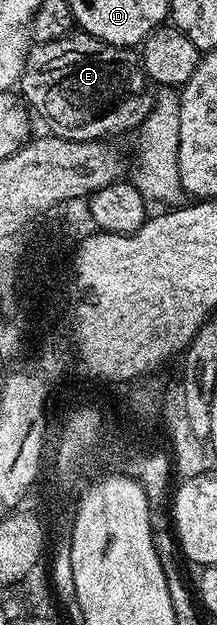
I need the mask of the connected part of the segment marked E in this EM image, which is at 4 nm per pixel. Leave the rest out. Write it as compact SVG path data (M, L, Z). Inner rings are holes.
M83 30L73 31L61 40L29 47L24 62L24 73L18 81L19 95L33 113L41 112L50 123L57 124L60 127L57 129L69 140L93 142L101 141L104 132L112 132L115 128L124 132L127 128L135 129L143 124L154 103L150 92L148 96L148 87L150 81L145 76L143 63L135 51L115 48L113 44L89 36Z

